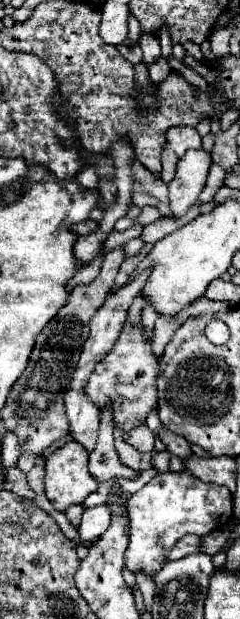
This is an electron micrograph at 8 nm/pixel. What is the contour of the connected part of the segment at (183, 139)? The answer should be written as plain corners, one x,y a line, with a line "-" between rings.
172,127
166,133
166,141
170,141
170,147
178,157
182,157
188,149
202,147
202,137
198,135
196,127

